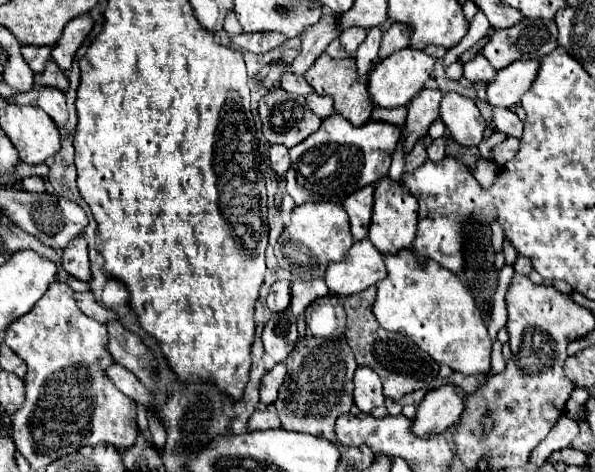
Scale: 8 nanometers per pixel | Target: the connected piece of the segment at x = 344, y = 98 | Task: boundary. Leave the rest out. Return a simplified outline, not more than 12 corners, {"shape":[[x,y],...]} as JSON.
{"shape":[[321,53],[305,73],[319,95],[353,125],[371,117],[355,59]]}

